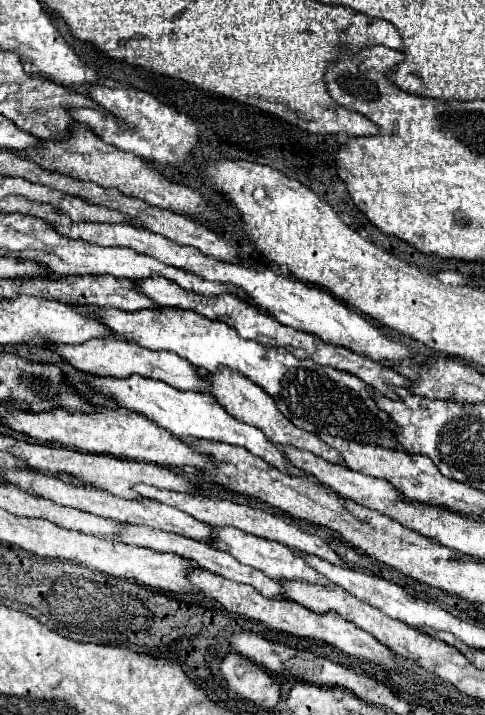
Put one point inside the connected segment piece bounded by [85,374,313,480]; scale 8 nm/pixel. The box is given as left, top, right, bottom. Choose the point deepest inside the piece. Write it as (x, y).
(195, 415)

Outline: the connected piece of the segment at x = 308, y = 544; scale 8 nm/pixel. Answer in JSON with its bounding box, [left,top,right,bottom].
[133,484,343,564]

